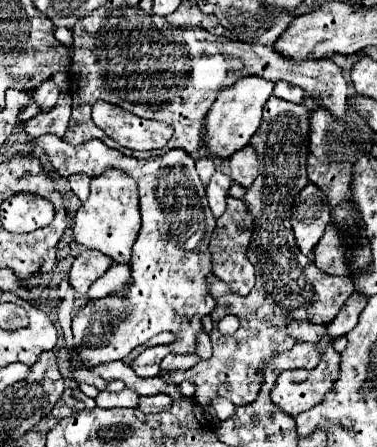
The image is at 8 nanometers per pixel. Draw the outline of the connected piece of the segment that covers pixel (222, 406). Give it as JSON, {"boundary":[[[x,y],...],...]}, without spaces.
{"boundary":[[[217,399],[217,401],[213,401],[213,409],[216,412],[218,419],[223,421],[234,415],[235,405],[228,399]]]}

